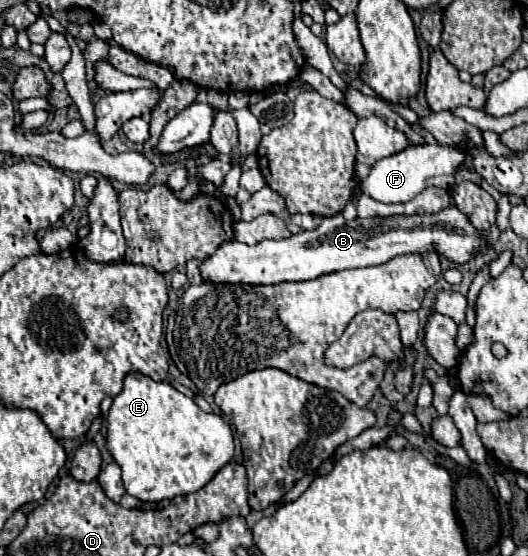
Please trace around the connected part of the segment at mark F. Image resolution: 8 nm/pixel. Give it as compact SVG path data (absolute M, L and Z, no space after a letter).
M409 145L401 153L385 157L371 167L369 177L361 183L365 195L373 197L381 203L407 203L415 195L419 195L425 187L435 186L450 190L455 185L455 173L463 165L467 157L467 149L463 145Z

